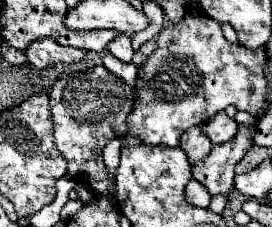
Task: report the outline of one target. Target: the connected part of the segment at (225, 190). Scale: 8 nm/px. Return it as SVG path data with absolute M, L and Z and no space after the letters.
M240 125L238 135L224 145L214 145L210 155L200 161L200 165L192 165L192 175L200 181L210 195L228 197L234 191L234 167L246 155L252 145L254 127Z

